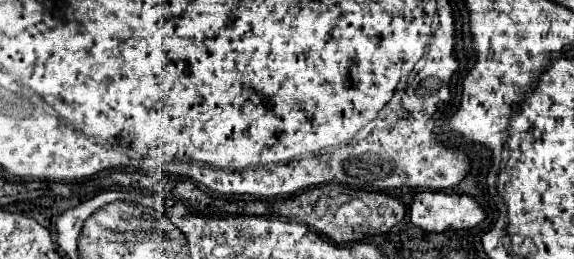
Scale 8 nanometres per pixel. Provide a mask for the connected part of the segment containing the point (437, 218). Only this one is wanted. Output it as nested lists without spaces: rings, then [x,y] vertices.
[[[422,191],[412,201],[410,217],[416,227],[442,233],[476,227],[486,219],[486,211],[472,195]]]

